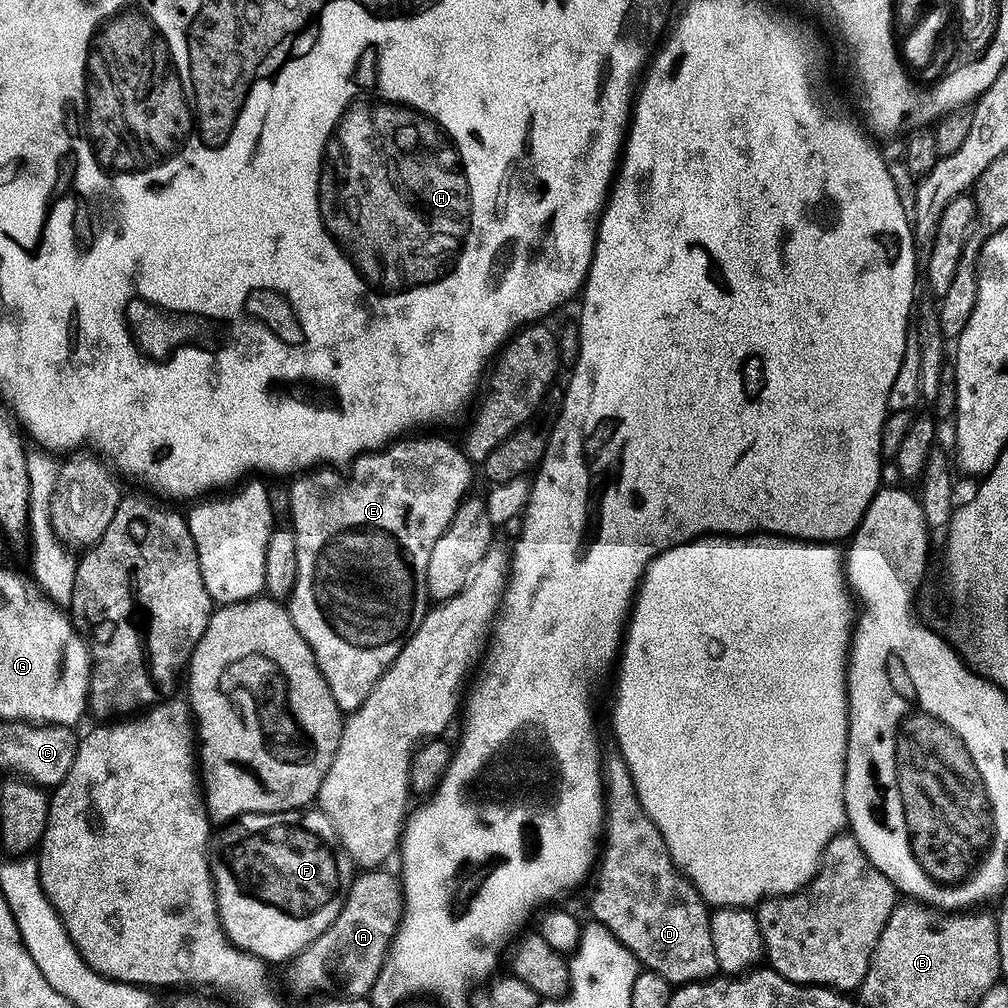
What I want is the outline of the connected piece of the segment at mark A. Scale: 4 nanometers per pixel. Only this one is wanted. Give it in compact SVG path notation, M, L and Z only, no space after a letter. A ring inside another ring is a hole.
M364 870L353 879L352 885L348 887L348 893L344 899L342 910L338 918L327 930L310 946L306 946L300 951L295 961L287 965L288 984L300 996L311 997L313 994L320 994L323 988L328 988L332 984L332 976L328 972L323 972L320 968L340 968L340 988L345 997L364 998L372 992L374 982L382 970L384 960L388 956L388 948L392 945L392 936L398 930L400 917L404 914L404 889L400 887L400 881L395 875L392 876L388 870Z

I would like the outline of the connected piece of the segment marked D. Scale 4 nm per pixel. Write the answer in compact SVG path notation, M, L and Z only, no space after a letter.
M623 758L607 761L602 855L594 876L596 885L588 908L603 931L614 934L647 971L662 974L673 986L711 980L718 972L710 939L710 908L672 863L666 842L650 822L636 797L630 770Z

